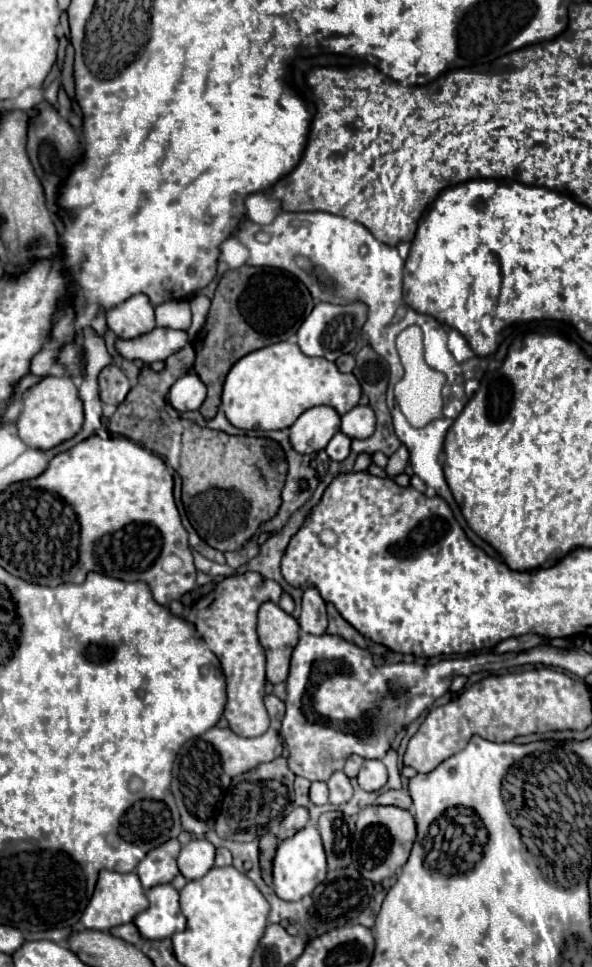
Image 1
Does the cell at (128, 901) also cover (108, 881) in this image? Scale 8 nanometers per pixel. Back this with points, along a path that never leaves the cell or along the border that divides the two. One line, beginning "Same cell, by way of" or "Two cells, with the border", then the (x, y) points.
Same cell, by way of (120, 886), (115, 877)

